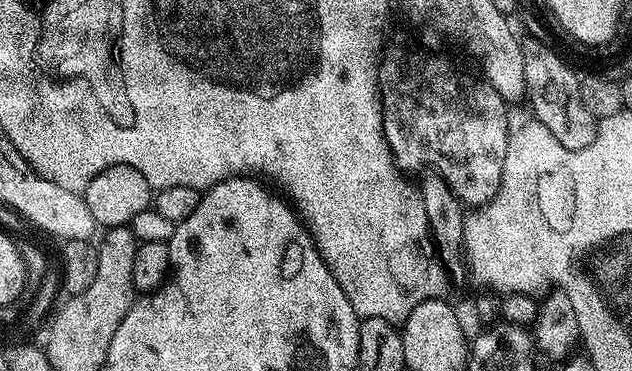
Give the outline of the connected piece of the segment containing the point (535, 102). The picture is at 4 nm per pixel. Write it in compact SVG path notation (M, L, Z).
M555 52L541 55L528 61L526 97L531 98L531 110L534 121L545 124L549 132L558 140L564 150L580 150L593 144L596 131L583 130L585 111L579 95L580 75L563 58L558 58Z

